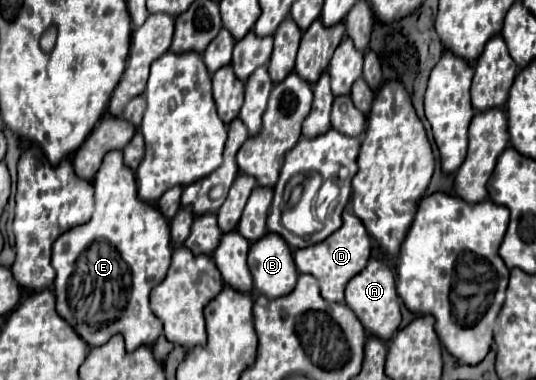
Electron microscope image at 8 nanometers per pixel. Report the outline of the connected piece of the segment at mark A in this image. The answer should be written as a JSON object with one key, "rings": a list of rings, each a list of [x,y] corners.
{"rings":[[[371,258],[367,266],[349,280],[345,288],[345,304],[357,314],[365,330],[381,340],[389,340],[401,324],[401,310],[399,310],[399,296],[395,290],[395,276],[393,272],[379,260]]]}

